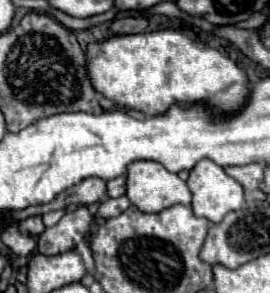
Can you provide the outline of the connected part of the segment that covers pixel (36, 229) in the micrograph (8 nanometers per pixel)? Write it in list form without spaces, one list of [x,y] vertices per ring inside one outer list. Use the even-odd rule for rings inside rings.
[[[40,216],[22,220],[22,222],[18,224],[18,228],[20,228],[22,234],[28,234],[28,236],[38,236],[38,234],[44,232],[44,224],[42,224],[42,218],[40,218]]]

